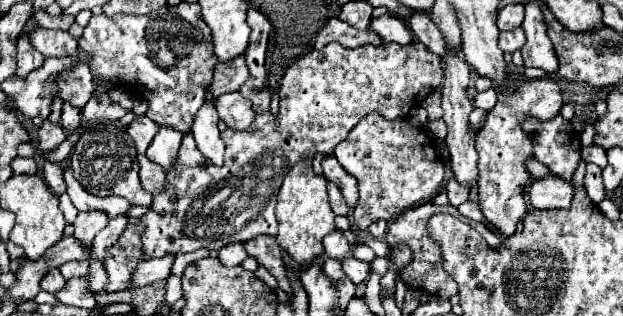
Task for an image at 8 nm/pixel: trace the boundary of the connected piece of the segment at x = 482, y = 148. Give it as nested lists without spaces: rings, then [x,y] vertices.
[[[524,80],[514,90],[500,90],[496,106],[488,112],[486,124],[476,132],[476,152],[478,152],[478,198],[484,218],[498,228],[504,236],[512,236],[516,230],[516,222],[522,220],[528,212],[526,202],[526,186],[530,182],[530,174],[524,168],[524,160],[532,158],[530,140],[522,134],[518,126],[518,118],[522,114],[538,114],[538,118],[554,118],[562,108],[562,94],[554,80]]]

